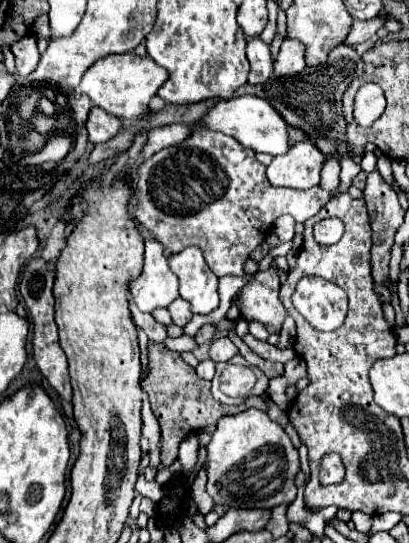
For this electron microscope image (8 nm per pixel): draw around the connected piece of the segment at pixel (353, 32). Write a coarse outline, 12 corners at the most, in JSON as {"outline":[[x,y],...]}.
{"outline":[[381,16],[373,20],[353,18],[343,44],[355,46],[373,38],[381,26]]}

